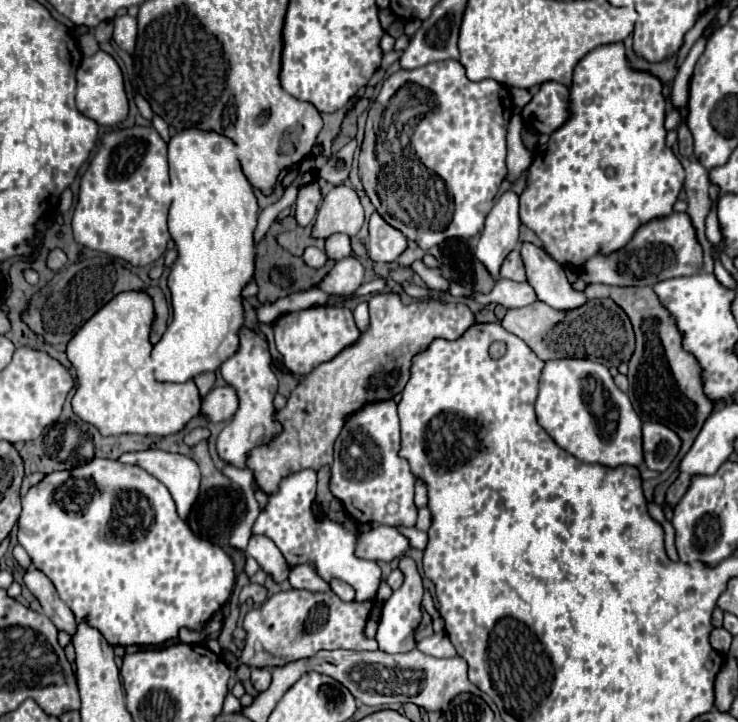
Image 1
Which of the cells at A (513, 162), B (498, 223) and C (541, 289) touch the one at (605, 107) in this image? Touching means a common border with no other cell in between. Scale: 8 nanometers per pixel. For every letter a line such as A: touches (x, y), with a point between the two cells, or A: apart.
A: touches (532, 162)
B: touches (518, 210)
C: touches (554, 259)

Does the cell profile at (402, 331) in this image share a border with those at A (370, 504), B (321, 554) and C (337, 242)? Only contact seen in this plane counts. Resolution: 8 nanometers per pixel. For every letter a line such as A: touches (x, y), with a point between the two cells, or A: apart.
A: touches (348, 419)
B: touches (286, 476)
C: apart

